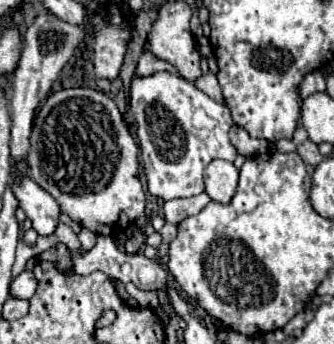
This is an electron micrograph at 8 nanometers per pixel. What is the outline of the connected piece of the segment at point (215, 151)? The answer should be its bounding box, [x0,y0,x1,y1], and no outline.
[130,71,238,201]

